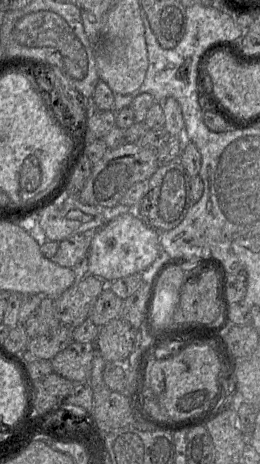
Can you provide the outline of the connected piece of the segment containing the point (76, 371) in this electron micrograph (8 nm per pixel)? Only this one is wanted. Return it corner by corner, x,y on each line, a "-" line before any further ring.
73,341
50,360
52,371
73,383
87,383
92,369
93,357
93,343

